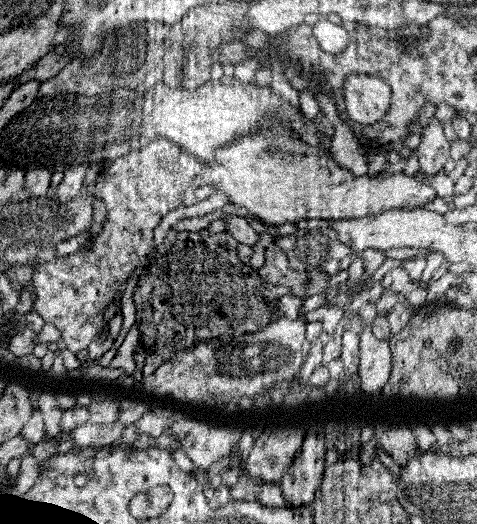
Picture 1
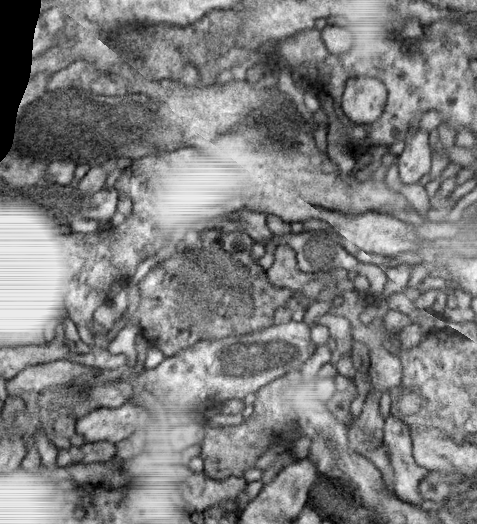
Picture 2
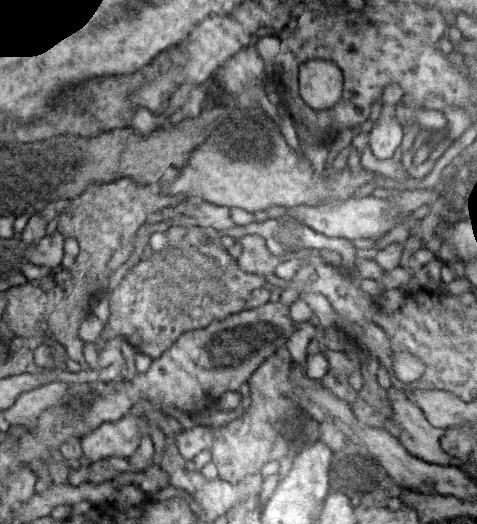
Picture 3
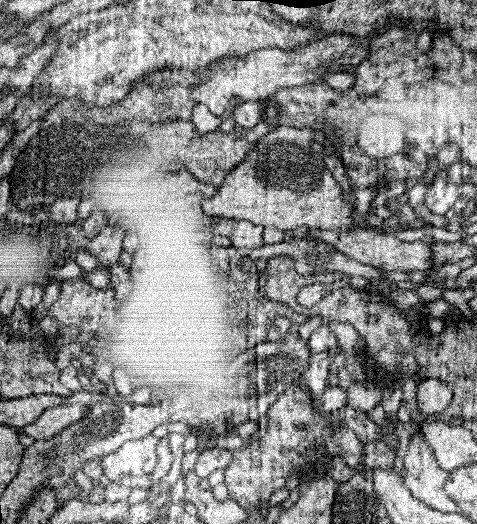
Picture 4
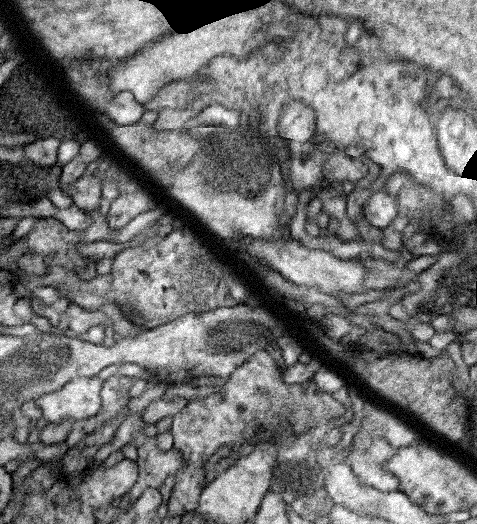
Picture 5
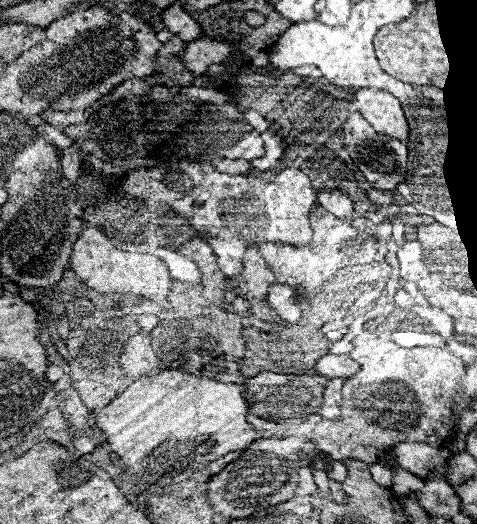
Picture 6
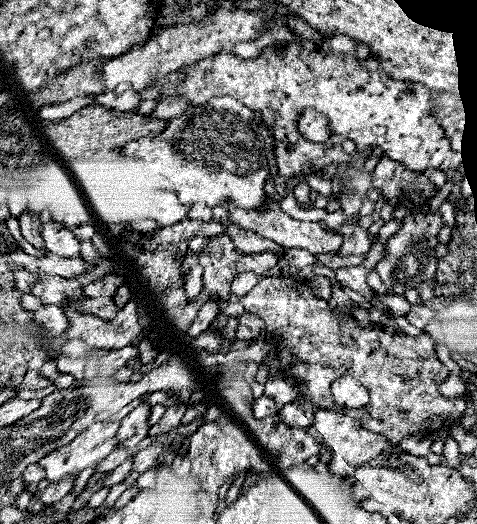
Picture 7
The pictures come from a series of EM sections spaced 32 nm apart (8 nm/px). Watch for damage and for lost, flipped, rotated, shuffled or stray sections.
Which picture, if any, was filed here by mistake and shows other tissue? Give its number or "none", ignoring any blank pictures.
6

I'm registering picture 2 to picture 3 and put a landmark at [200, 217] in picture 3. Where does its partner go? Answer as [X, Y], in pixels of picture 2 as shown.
[236, 222]

